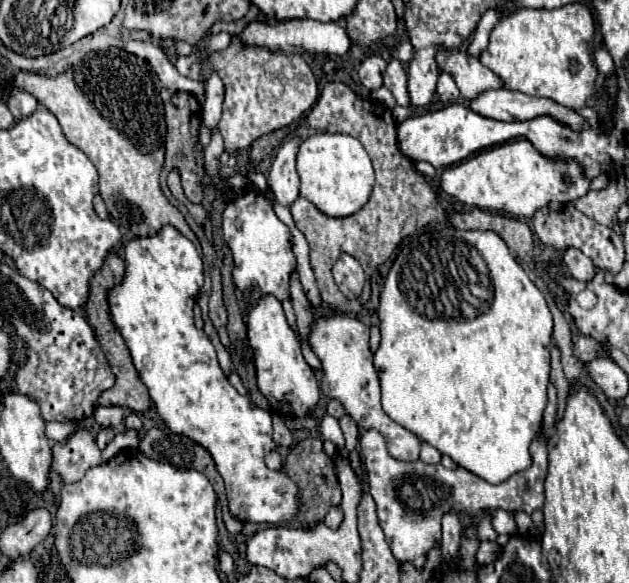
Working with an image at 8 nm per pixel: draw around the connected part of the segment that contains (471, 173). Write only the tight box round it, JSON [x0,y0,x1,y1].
[440,139,590,217]

